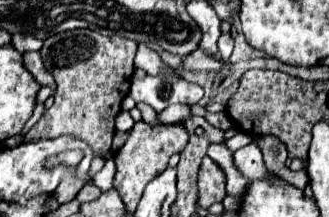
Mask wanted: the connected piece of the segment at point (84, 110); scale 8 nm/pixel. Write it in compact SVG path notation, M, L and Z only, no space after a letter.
M74 29L66 33L56 33L44 41L42 47L42 59L48 71L52 71L56 81L56 93L54 93L54 105L44 111L40 121L24 135L24 141L40 141L40 139L54 139L60 135L74 135L86 141L94 149L95 157L91 163L89 174L94 176L104 166L102 157L104 151L110 149L112 137L114 137L114 119L122 109L122 99L130 91L130 81L134 75L134 53L136 43L120 37L104 37L90 29Z

